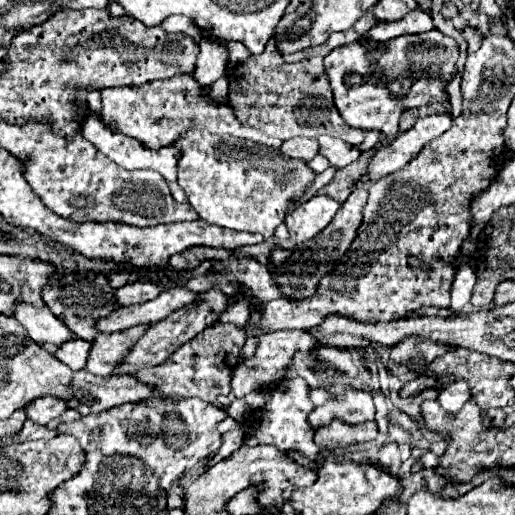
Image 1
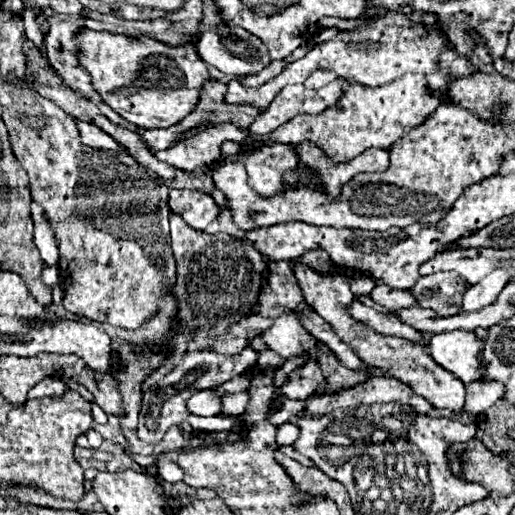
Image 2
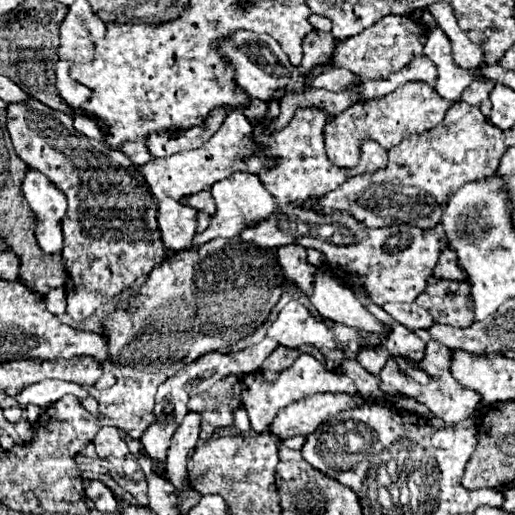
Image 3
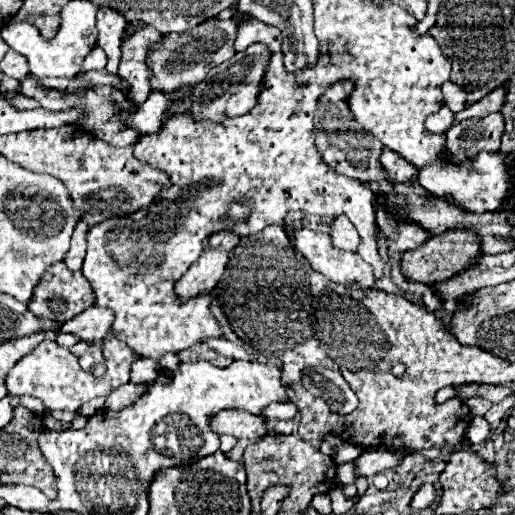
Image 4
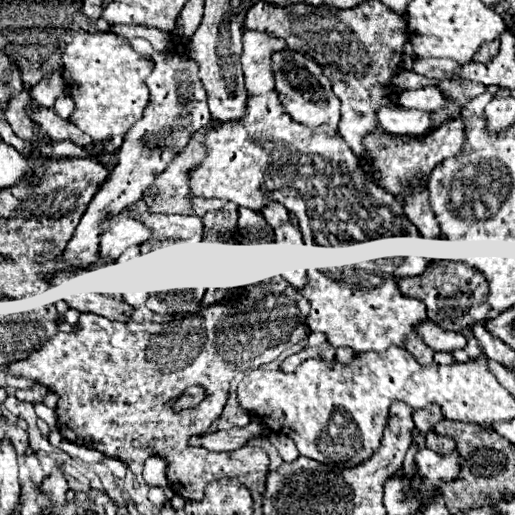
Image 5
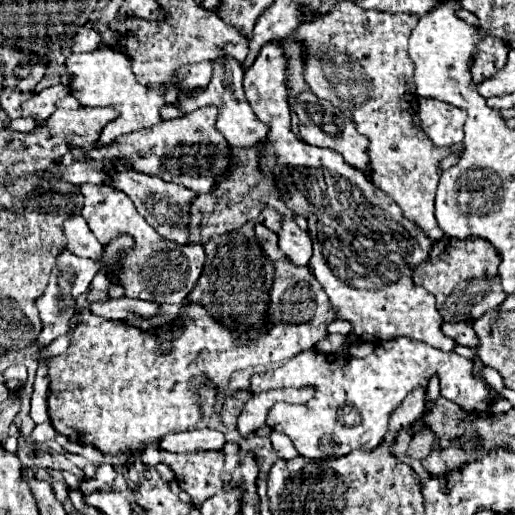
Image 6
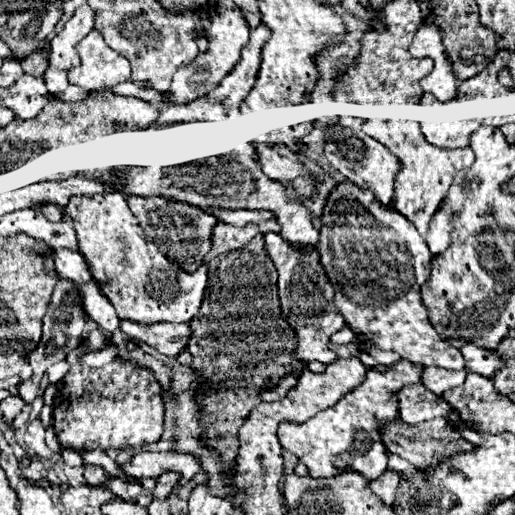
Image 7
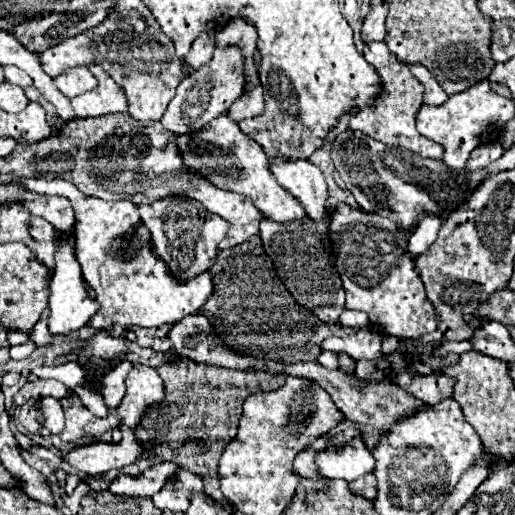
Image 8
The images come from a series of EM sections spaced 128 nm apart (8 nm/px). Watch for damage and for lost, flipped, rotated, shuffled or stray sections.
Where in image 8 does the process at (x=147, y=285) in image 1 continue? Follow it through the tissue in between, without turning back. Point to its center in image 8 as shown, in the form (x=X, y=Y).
(x=494, y=340)

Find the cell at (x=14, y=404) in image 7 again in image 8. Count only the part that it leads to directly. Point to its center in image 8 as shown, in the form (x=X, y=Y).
(x=41, y=388)

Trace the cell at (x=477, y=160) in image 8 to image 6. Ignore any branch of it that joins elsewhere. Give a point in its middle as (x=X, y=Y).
(x=368, y=75)

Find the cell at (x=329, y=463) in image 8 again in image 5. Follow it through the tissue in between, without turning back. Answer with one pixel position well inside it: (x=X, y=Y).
(x=333, y=414)

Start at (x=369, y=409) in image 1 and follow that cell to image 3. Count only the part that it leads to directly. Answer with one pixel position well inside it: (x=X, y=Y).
(x=172, y=396)

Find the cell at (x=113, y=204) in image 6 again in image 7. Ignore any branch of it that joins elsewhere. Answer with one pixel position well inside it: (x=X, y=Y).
(x=144, y=286)

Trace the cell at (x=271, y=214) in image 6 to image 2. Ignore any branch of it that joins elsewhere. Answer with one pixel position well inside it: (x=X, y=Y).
(x=328, y=294)

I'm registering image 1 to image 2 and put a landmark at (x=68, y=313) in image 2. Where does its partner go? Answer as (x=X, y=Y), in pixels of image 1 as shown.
(x=445, y=312)

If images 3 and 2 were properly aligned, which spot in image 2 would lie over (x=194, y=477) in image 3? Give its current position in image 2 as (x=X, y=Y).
(x=186, y=477)

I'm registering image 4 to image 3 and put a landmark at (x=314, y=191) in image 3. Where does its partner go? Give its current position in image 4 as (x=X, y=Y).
(x=200, y=189)

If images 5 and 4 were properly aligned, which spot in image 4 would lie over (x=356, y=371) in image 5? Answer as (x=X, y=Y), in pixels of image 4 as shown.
(x=154, y=368)

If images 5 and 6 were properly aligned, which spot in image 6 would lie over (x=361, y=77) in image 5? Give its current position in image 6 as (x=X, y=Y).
(x=363, y=95)

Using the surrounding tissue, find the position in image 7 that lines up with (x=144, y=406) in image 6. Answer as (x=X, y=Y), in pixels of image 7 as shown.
(x=147, y=421)

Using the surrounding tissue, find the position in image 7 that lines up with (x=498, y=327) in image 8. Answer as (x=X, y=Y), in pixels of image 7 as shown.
(x=506, y=354)

